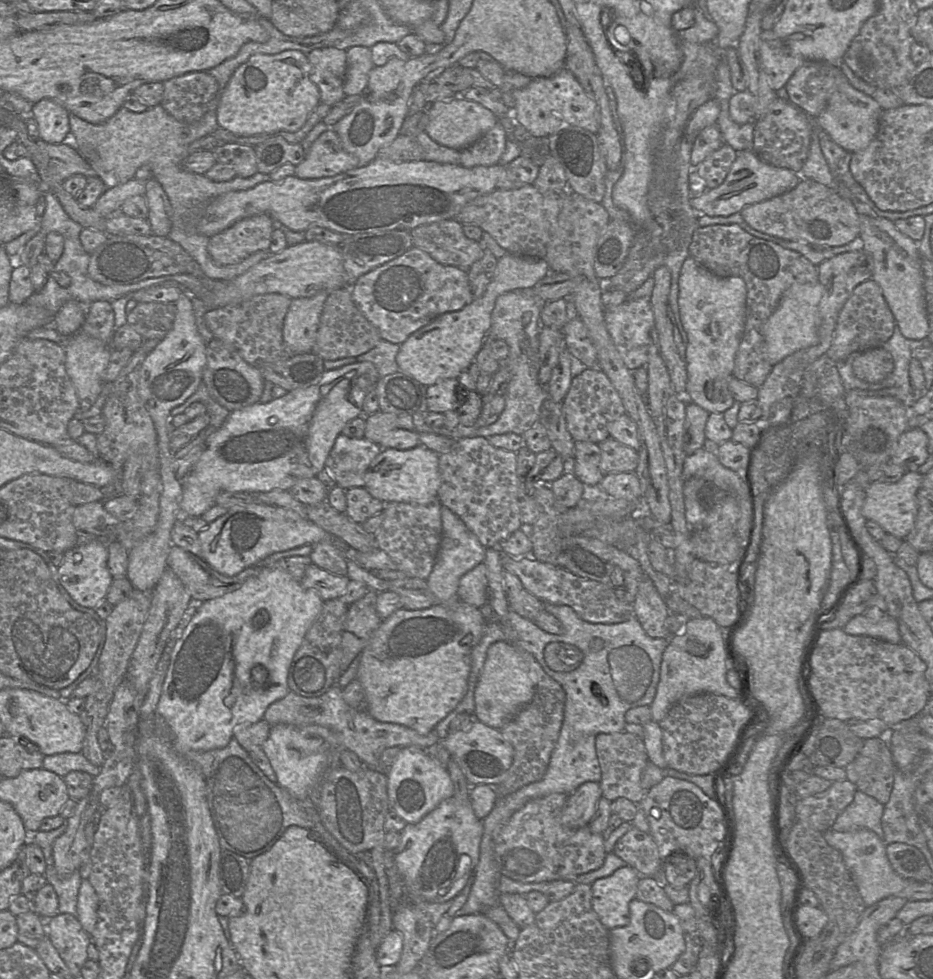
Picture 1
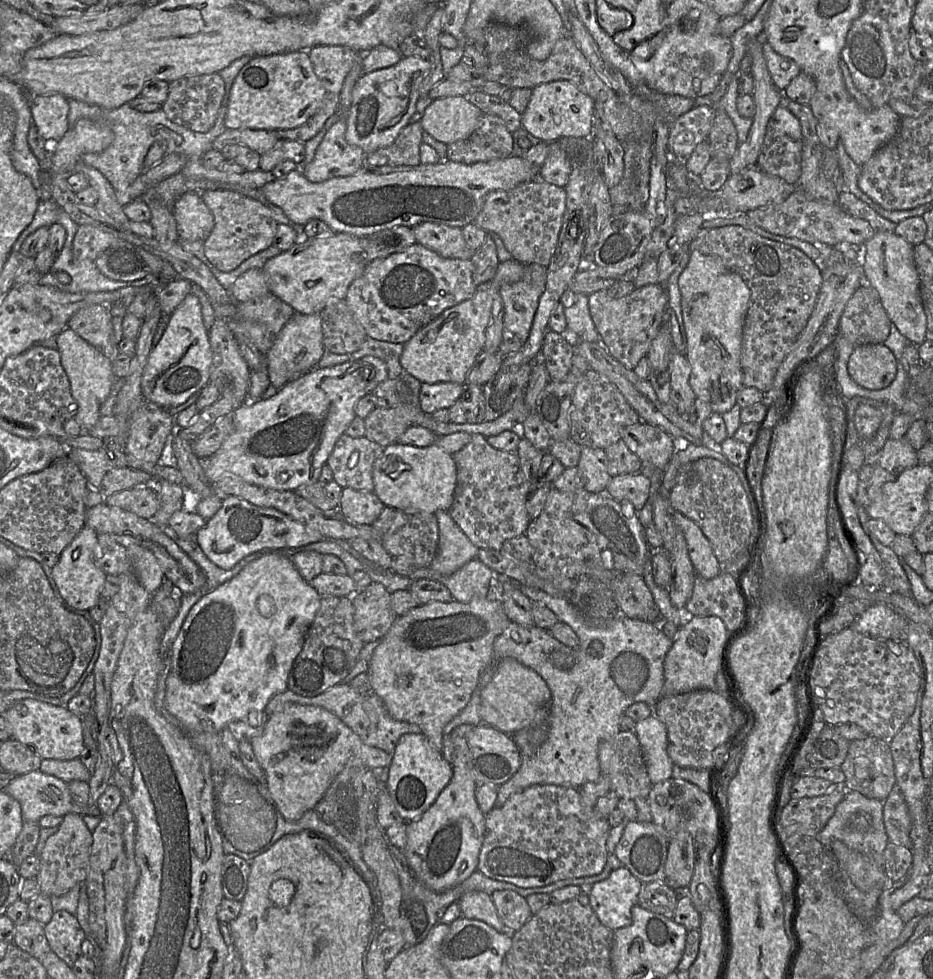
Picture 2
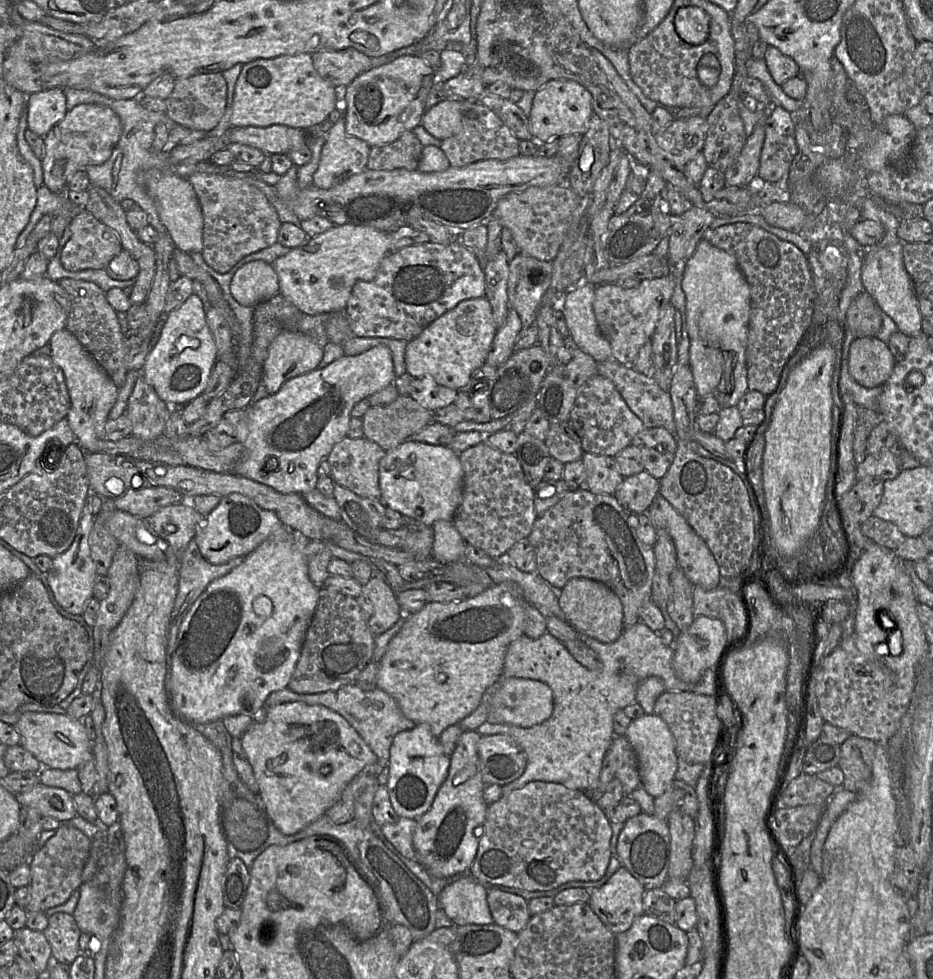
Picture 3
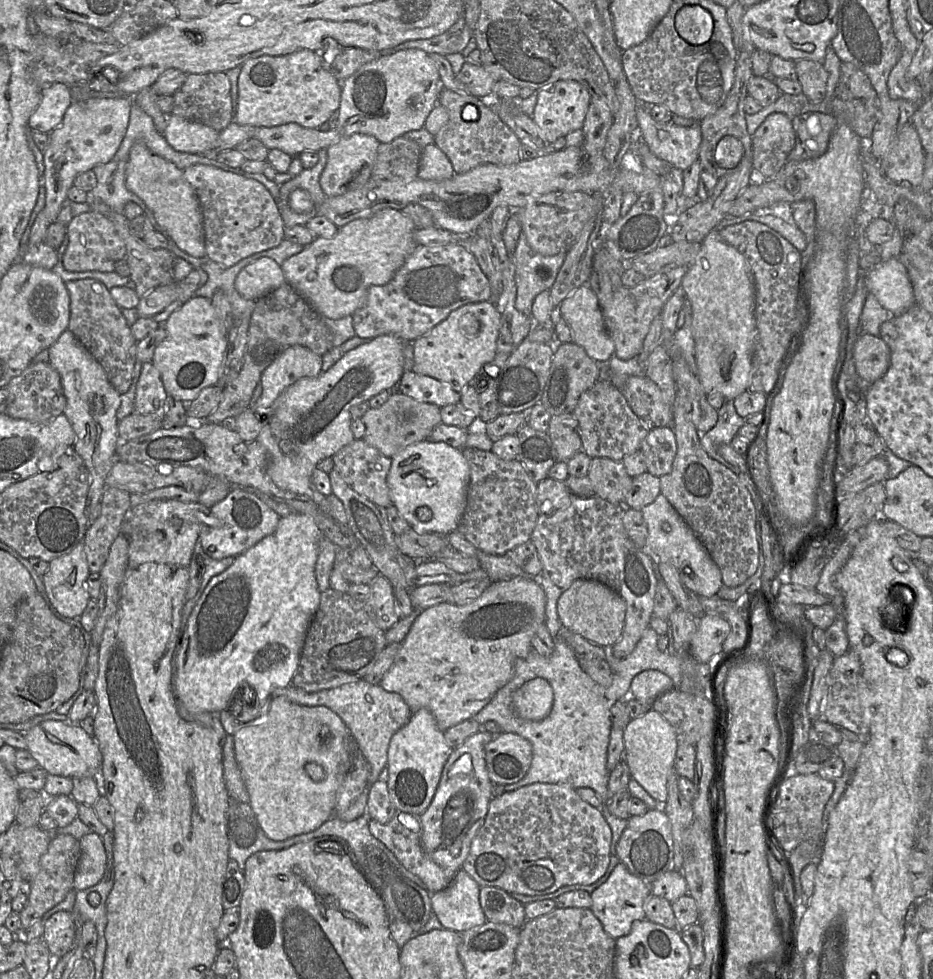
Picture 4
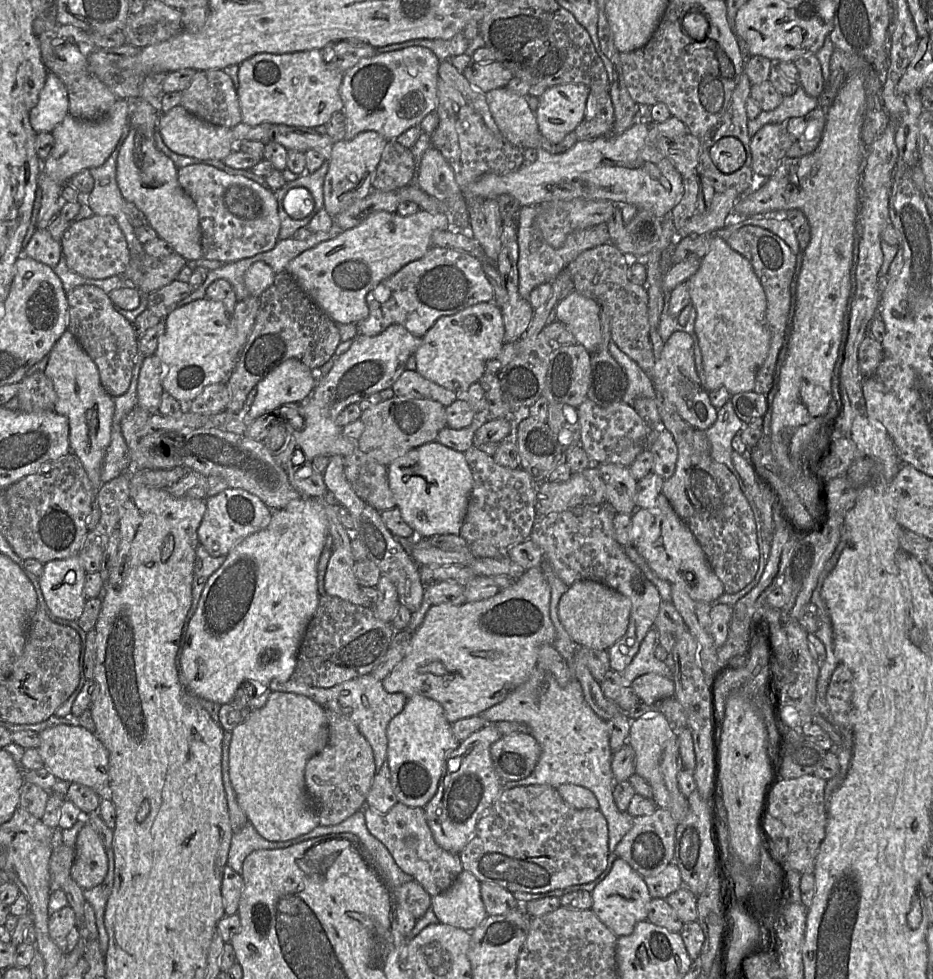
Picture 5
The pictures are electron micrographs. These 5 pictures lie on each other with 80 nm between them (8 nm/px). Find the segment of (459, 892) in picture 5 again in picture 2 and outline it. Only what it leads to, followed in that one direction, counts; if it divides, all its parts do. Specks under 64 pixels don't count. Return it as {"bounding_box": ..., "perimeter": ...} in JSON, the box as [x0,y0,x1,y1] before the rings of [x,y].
{"bounding_box":[458,891,511,932],"perimeter":[[[469,891],[458,900],[461,916],[479,920],[492,926],[499,932],[511,932],[501,921],[490,894],[483,891]]]}

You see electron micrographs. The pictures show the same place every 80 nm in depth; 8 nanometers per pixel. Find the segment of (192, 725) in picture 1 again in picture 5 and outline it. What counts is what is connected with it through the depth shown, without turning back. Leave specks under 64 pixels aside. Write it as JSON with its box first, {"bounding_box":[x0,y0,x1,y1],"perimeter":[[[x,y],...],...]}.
{"bounding_box":[180,497,328,705],"perimeter":[[[301,497],[291,500],[284,508],[273,510],[271,520],[265,528],[243,539],[227,554],[224,563],[206,582],[194,615],[187,625],[180,659],[180,677],[186,690],[198,697],[223,705],[230,703],[240,690],[244,692],[245,689],[254,689],[255,685],[262,685],[263,687],[254,693],[254,696],[257,696],[265,687],[269,688],[268,685],[272,680],[285,682],[294,678],[300,644],[319,603],[317,565],[328,534],[328,519],[324,504],[316,498]]]}

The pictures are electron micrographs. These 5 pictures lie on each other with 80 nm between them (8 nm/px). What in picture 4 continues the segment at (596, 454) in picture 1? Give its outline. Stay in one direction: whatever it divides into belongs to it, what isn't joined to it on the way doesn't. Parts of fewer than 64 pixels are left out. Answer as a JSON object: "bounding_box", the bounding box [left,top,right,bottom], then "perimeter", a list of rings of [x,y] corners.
{"bounding_box":[587,458,632,505],"perimeter":[[[591,458],[587,476],[595,495],[616,505],[623,505],[632,487],[632,477],[628,475],[622,461]]]}

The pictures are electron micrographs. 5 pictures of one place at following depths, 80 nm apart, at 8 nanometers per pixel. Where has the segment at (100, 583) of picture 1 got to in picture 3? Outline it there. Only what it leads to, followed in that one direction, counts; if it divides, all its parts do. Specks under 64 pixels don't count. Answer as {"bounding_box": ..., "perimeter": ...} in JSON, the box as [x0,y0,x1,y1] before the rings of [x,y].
{"bounding_box":[48,485,98,615],"perimeter":[[[89,485],[89,495],[87,496],[86,503],[84,505],[82,516],[80,519],[80,524],[76,533],[76,537],[71,544],[71,546],[63,553],[55,556],[53,558],[53,564],[48,573],[48,583],[51,587],[51,590],[54,594],[54,597],[58,604],[63,607],[67,612],[74,615],[83,615],[90,600],[93,597],[93,585],[95,577],[98,575],[96,572],[96,566],[94,561],[91,558],[91,550],[89,545],[90,534],[94,525],[94,516],[91,511],[91,495],[96,494],[94,492],[90,492]]]}

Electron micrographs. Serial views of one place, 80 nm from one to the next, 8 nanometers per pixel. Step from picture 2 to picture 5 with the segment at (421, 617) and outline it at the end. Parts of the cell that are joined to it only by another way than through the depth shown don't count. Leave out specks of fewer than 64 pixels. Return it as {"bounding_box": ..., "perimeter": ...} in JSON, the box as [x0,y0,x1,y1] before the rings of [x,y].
{"bounding_box":[382,566,555,725],"perimeter":[[[538,566],[526,570],[512,585],[486,599],[458,605],[431,605],[423,622],[413,632],[405,656],[382,679],[383,688],[389,693],[403,693],[406,699],[421,695],[437,701],[452,725],[458,720],[481,714],[527,681],[537,666],[540,647],[554,642],[555,628],[550,618],[550,600],[550,586]]]}

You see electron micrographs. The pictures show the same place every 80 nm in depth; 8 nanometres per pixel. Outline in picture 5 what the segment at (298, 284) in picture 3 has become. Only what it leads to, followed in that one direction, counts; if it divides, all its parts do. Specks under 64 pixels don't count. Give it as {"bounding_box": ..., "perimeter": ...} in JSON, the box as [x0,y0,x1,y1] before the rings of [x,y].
{"bounding_box":[286,211,451,324],"perimeter":[[[378,211],[361,224],[343,230],[333,239],[323,241],[291,260],[286,271],[298,282],[316,305],[337,324],[358,324],[369,315],[368,293],[378,284],[394,275],[409,262],[422,258],[432,247],[431,236],[436,230],[449,230],[451,219],[447,213],[418,212],[401,216],[397,212]]]}

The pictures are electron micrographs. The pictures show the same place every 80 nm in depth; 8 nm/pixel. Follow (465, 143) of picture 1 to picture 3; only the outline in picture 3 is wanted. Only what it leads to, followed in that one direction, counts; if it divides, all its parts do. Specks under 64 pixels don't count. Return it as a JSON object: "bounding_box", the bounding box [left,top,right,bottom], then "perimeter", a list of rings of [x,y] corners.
{"bounding_box":[420,98,464,140],"perimeter":[[[447,98],[435,104],[426,110],[420,125],[439,140],[456,135],[462,125],[461,100],[464,99]]]}

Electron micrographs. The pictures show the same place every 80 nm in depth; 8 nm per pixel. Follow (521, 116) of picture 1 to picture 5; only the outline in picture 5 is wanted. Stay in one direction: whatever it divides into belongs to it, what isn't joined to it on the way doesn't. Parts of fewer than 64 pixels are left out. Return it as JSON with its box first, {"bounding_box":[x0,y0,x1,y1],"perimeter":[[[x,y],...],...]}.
{"bounding_box":[536,83,590,144],"perimeter":[[[566,83],[547,87],[536,109],[542,136],[554,144],[574,131],[585,119],[590,88],[583,83]]]}

